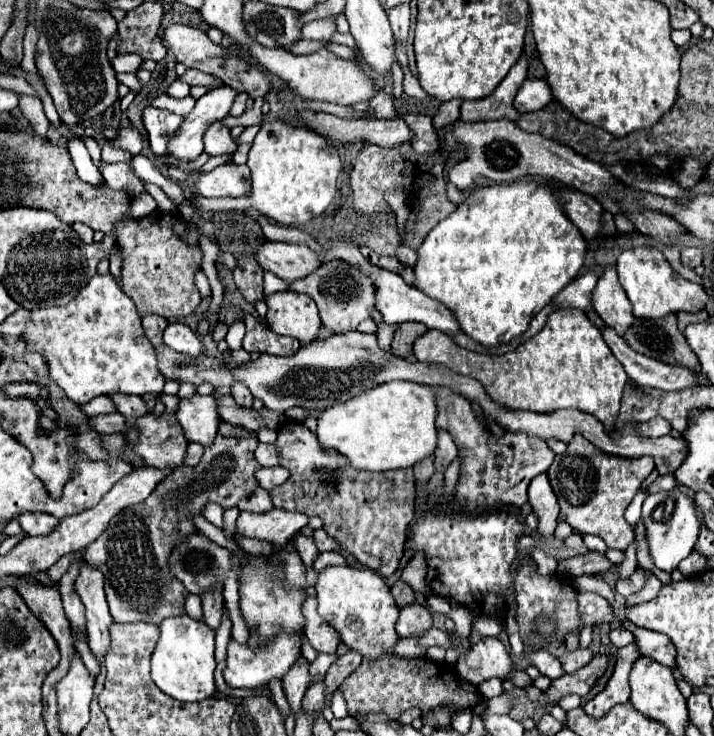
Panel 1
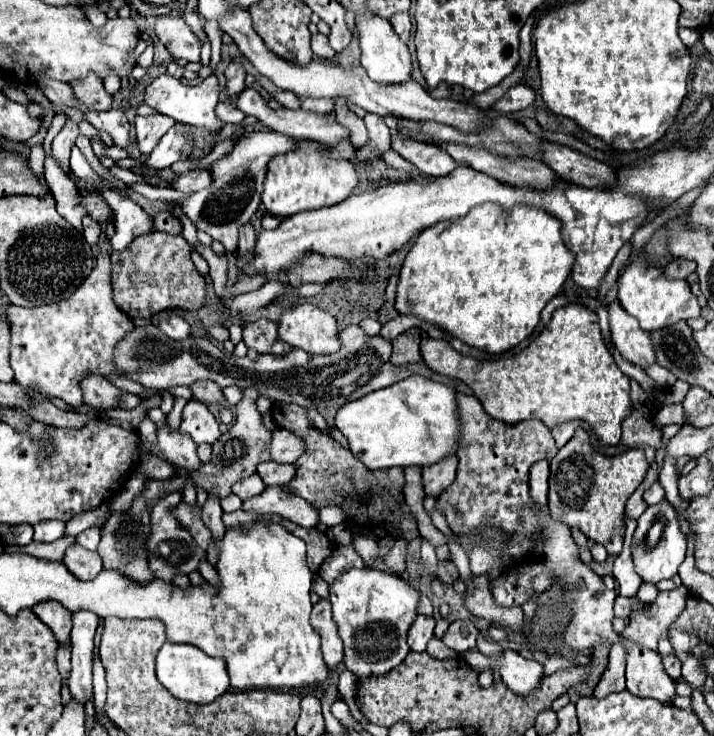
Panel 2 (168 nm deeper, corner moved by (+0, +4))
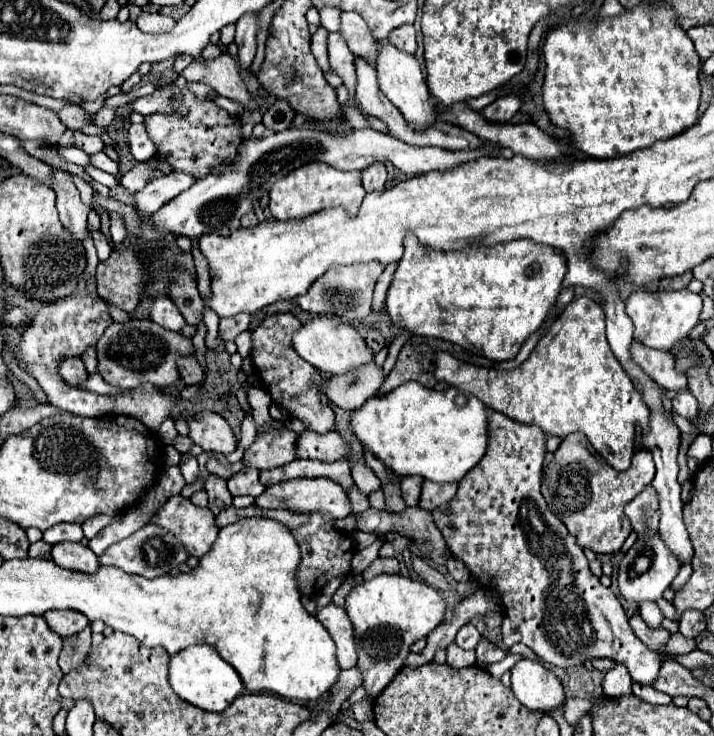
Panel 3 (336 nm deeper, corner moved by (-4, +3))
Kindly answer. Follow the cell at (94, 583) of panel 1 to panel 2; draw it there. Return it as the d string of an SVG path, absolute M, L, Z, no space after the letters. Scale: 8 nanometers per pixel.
M70 545L64 553L64 565L80 581L92 581L102 571L102 559L96 551L84 551L82 547Z

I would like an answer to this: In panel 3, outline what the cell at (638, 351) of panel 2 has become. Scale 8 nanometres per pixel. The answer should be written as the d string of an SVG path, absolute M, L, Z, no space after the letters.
M638 342L632 344L634 362L664 390L686 388L686 376L676 370L674 356L670 352L658 352L654 348L642 348Z

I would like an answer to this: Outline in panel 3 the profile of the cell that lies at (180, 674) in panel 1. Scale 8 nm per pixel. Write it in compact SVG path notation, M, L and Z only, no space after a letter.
M208 644L182 650L178 656L170 658L170 686L182 700L208 712L222 712L244 690L244 684L234 668L214 654Z

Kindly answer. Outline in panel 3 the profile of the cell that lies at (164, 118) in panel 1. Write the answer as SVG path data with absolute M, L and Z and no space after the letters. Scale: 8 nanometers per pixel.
M132 124L130 126L130 130L128 130L128 142L130 142L132 156L138 162L146 162L146 160L150 160L156 154L152 140L146 136L144 124Z

